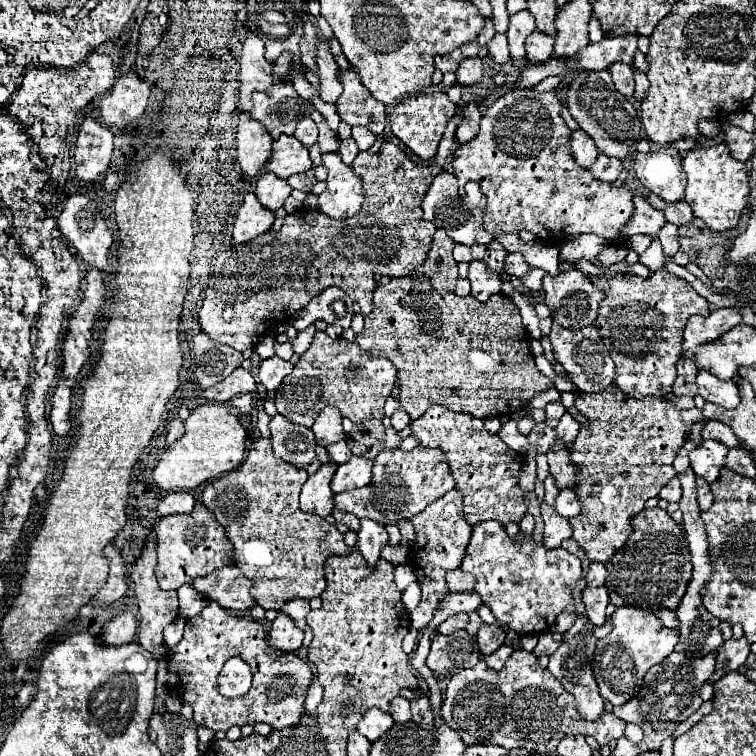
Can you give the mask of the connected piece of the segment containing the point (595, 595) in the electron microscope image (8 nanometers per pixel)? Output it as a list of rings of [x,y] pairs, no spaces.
[[[585,588],[583,594],[583,604],[587,608],[587,618],[595,624],[595,626],[603,626],[605,624],[605,608],[609,604],[609,594],[607,588]]]

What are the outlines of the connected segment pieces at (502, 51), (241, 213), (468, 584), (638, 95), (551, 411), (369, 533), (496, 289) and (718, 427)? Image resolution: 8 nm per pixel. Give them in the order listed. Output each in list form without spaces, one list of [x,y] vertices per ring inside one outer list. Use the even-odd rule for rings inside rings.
[[[495,34],[493,40],[487,44],[487,50],[489,50],[491,58],[497,64],[505,64],[505,62],[511,60],[511,54],[509,54],[509,48],[507,48],[507,36],[505,34]]]
[[[245,194],[245,198],[241,198],[241,210],[237,210],[237,222],[233,222],[233,242],[237,242],[237,246],[247,244],[259,234],[265,234],[273,220],[275,214],[267,210],[255,194]]]
[[[457,568],[447,574],[447,586],[451,592],[471,592],[475,588],[475,578],[473,574]]]
[[[633,66],[633,72],[635,72],[635,100],[641,100],[643,94],[645,94],[645,88],[649,88],[649,80],[635,66]]]
[[[555,402],[555,404],[547,404],[547,406],[545,406],[545,414],[547,414],[545,424],[547,424],[547,426],[557,426],[559,418],[565,414],[565,406],[559,404],[559,402]]]
[[[361,518],[361,528],[357,532],[357,548],[369,566],[375,566],[379,560],[381,548],[389,542],[389,534],[383,524],[373,522],[369,518]]]
[[[471,262],[467,278],[471,282],[471,296],[479,302],[487,302],[493,294],[501,294],[503,278],[497,278],[497,274],[489,274],[483,262]]]
[[[707,420],[707,422],[705,422],[703,432],[701,432],[701,438],[703,438],[703,440],[709,440],[709,438],[711,438],[711,440],[717,440],[717,442],[723,442],[723,444],[729,446],[729,448],[739,446],[739,442],[737,442],[733,430],[731,430],[727,424],[717,422],[717,420]]]

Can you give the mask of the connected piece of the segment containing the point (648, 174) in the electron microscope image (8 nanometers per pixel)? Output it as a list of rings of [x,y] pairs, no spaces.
[[[659,148],[649,154],[634,153],[634,170],[637,178],[645,188],[649,188],[653,194],[663,198],[665,202],[679,202],[685,196],[685,186],[687,186],[687,174],[683,170],[683,158],[675,148]]]

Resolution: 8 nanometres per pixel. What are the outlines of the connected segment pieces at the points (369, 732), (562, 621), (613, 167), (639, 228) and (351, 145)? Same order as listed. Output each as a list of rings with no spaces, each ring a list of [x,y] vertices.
[[[371,708],[371,710],[367,710],[367,712],[363,714],[361,722],[357,724],[357,732],[363,734],[363,736],[373,744],[373,742],[379,740],[391,726],[393,726],[393,718],[391,718],[389,714],[381,712],[381,710],[377,710],[377,708]]]
[[[559,614],[551,630],[559,632],[559,634],[565,634],[573,626],[573,622],[575,622],[575,614]]]
[[[599,154],[597,160],[589,166],[589,172],[591,172],[597,180],[601,180],[601,182],[613,182],[613,180],[617,180],[621,168],[623,168],[623,166],[621,166],[621,162],[619,162],[617,158],[609,158],[609,156],[605,156],[605,154]]]
[[[635,196],[635,198],[633,198],[633,204],[635,204],[635,214],[633,214],[629,226],[625,228],[625,236],[629,238],[629,236],[641,232],[641,234],[647,234],[647,236],[651,236],[651,238],[655,240],[655,238],[659,236],[661,228],[665,226],[665,222],[667,222],[665,216],[663,216],[663,212],[655,210],[655,208],[653,208],[645,198],[641,198],[641,196]]]
[[[353,138],[341,140],[339,154],[341,154],[341,158],[343,158],[343,162],[345,162],[345,164],[351,164],[351,162],[353,162],[353,158],[357,156],[357,152],[359,152],[359,148],[357,148],[357,144],[355,144],[355,140],[353,140]]]

